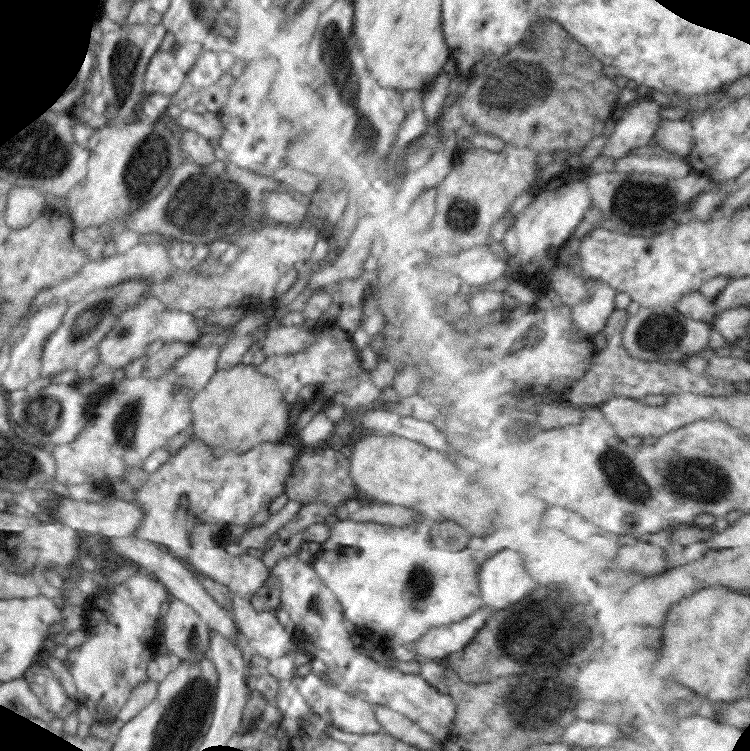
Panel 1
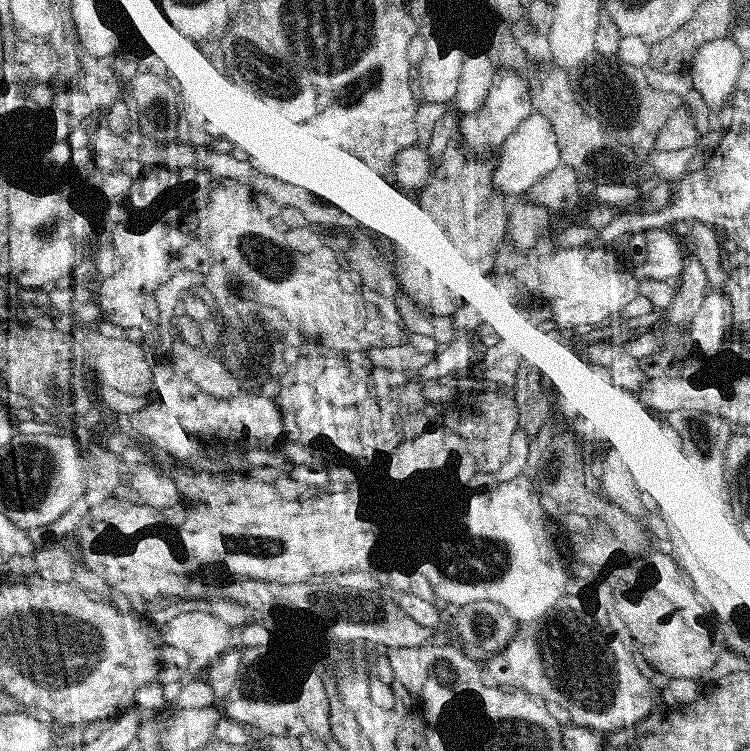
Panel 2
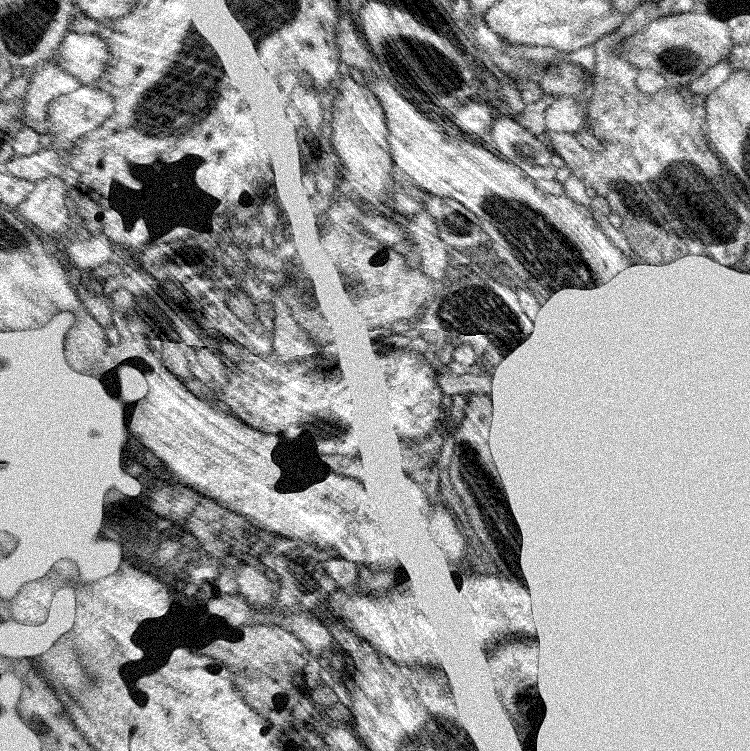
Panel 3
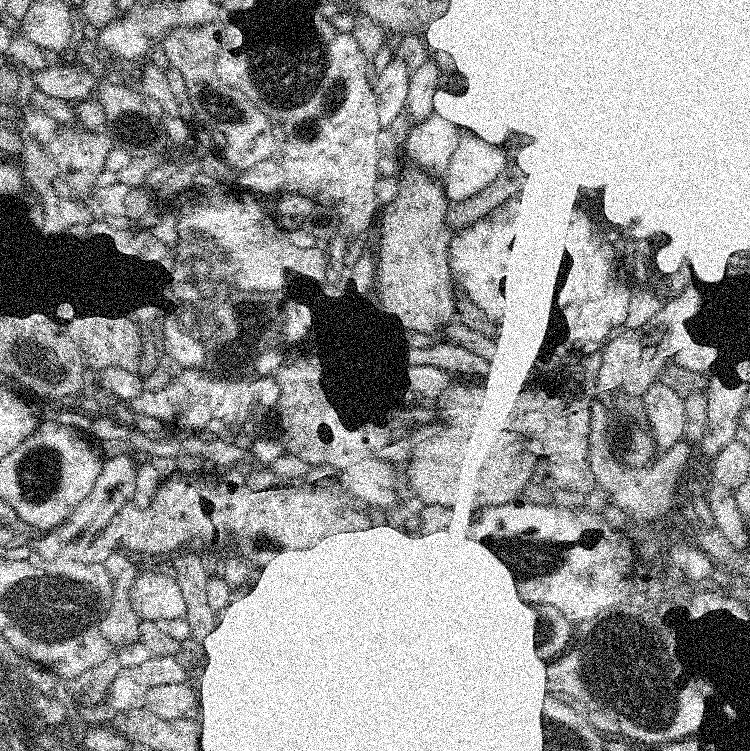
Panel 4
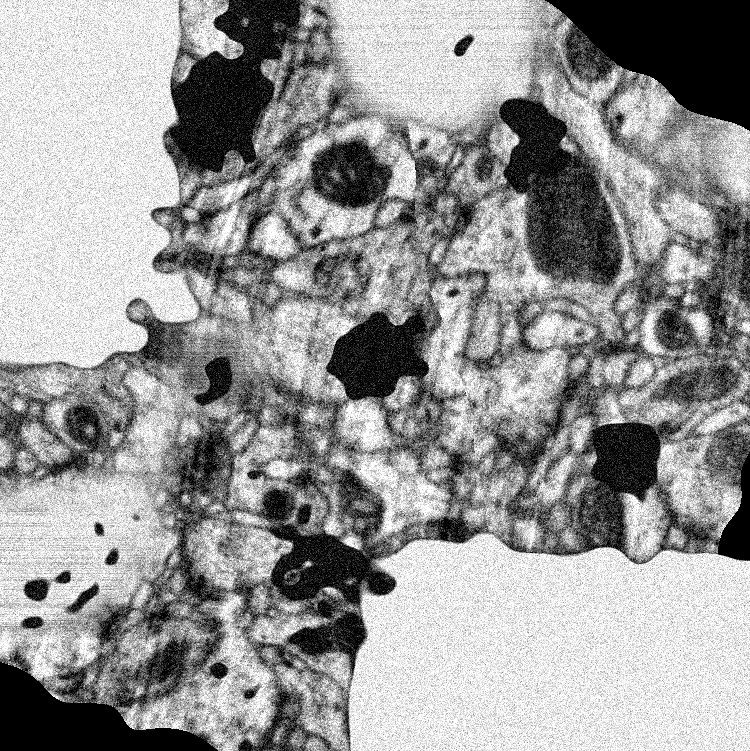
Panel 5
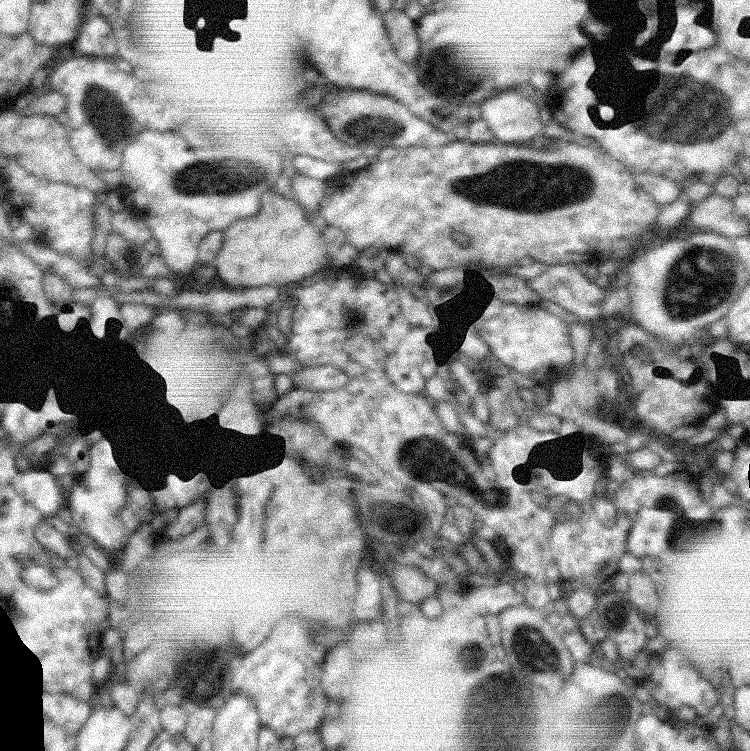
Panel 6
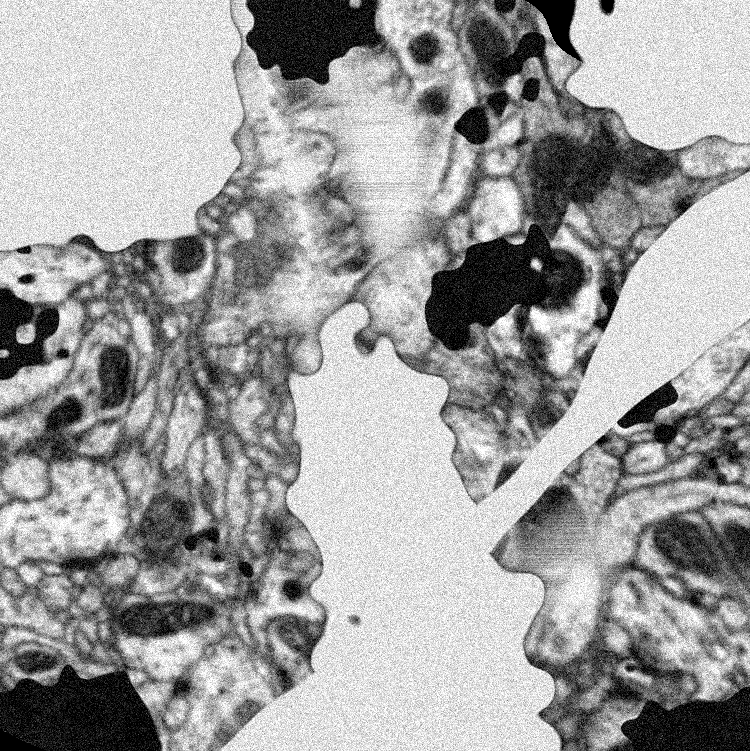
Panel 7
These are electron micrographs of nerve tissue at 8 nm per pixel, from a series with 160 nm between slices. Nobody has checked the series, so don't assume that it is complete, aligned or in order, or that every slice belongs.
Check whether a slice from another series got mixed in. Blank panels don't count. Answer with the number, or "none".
3

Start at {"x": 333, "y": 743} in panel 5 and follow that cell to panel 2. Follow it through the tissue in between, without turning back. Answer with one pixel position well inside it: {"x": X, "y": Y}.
{"x": 34, "y": 477}

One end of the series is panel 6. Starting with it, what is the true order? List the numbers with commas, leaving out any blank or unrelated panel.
6, 2, 4, 1, 7, 5

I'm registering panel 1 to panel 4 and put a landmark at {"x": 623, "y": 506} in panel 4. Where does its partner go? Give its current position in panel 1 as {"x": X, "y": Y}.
{"x": 141, "y": 512}

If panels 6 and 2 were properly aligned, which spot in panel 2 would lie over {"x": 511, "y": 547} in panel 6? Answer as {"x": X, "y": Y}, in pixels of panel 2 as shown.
{"x": 249, "y": 203}

